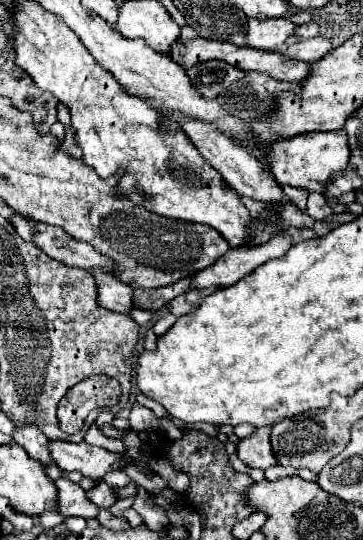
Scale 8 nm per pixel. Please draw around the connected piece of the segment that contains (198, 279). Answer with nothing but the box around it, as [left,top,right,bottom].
[193,229,317,287]

